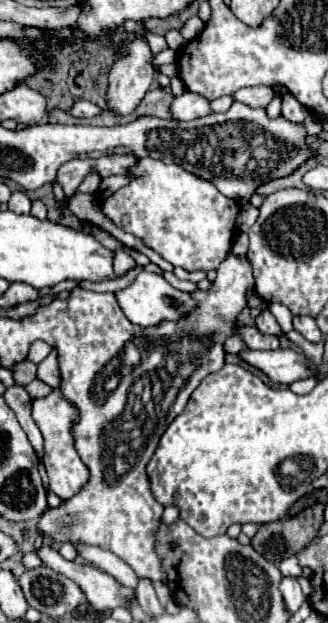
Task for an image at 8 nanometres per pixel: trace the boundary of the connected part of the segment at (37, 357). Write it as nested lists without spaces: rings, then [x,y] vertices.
[[[35,341],[33,345],[31,345],[31,349],[29,349],[29,361],[33,361],[33,363],[41,363],[49,353],[51,353],[51,345],[49,343],[45,343],[45,341]]]

